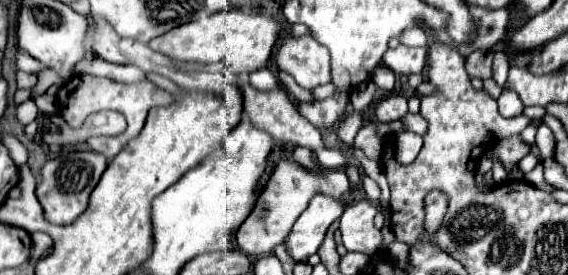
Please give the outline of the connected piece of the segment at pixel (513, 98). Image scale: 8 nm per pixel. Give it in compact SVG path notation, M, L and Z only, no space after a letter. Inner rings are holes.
M504 92L500 98L498 98L498 110L504 118L514 118L514 116L520 116L522 110L524 110L524 104L520 102L518 94L516 92Z

